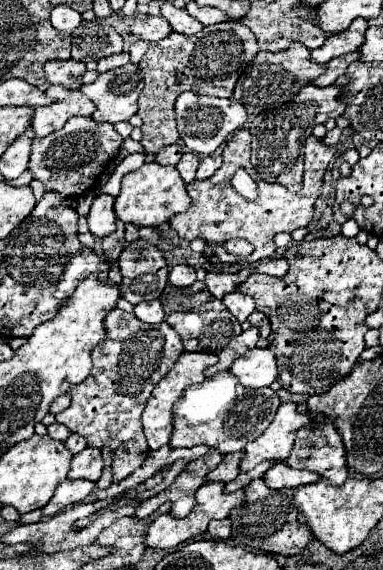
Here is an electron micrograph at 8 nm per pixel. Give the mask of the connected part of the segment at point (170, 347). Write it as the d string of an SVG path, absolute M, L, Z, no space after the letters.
M114 308L104 318L104 328L106 340L102 340L102 344L94 346L92 350L90 376L82 384L72 386L68 390L72 402L64 412L56 414L56 422L84 436L88 440L88 446L112 448L112 474L114 482L120 482L136 468L140 468L150 452L142 434L140 414L154 386L174 366L184 348L182 340L178 338L178 332L166 322L146 326L146 322L134 318L134 314L122 312L118 308Z

